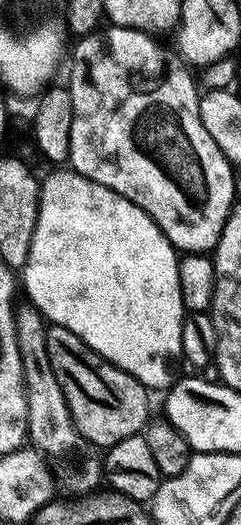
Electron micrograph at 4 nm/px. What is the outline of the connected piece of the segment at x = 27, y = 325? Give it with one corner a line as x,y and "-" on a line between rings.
30,303
21,304
16,312
16,334
18,351
22,355
24,394
28,400
27,440
47,460
53,482
68,492
65,494
87,495
99,490
105,480
104,458
101,450
91,445
74,423
62,387
58,387
58,379
50,367
50,355
46,355
46,322

